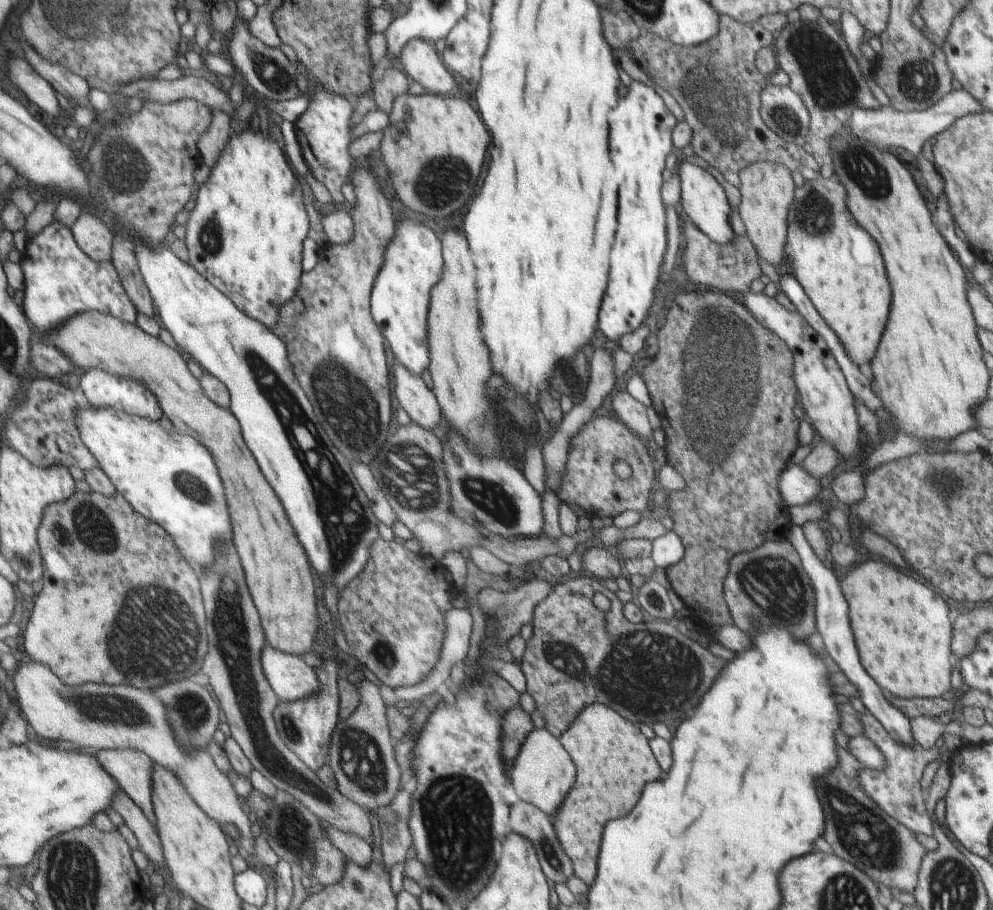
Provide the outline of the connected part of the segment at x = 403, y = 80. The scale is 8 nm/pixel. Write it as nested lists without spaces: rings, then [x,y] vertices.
[[[396,69],[384,70],[383,78],[372,89],[372,99],[377,105],[377,110],[389,116],[393,100],[407,93],[409,81],[410,79],[404,73]]]

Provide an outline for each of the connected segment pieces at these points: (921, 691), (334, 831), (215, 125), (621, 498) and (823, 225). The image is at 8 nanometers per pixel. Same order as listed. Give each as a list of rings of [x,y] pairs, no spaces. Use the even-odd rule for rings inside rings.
[[[881,560],[857,564],[841,580],[841,590],[849,604],[849,622],[859,662],[877,687],[893,697],[943,698],[949,690],[949,636],[952,635],[947,606],[941,596]]]
[[[325,825],[325,832],[325,836],[328,836],[331,842],[346,855],[348,862],[357,867],[367,867],[370,864],[372,848],[368,840],[327,825]]]
[[[213,109],[213,122],[207,132],[201,134],[197,144],[201,163],[210,170],[217,164],[217,160],[234,133],[229,126],[230,115],[226,111]]]
[[[593,417],[585,424],[568,445],[566,472],[556,491],[559,500],[565,505],[575,505],[582,509],[589,519],[592,517],[615,517],[624,511],[641,514],[649,502],[649,490],[653,486],[653,464],[647,454],[645,444],[635,438],[621,420]],[[621,460],[631,469],[631,476],[622,480],[613,472],[613,463]],[[573,486],[573,488],[565,488]]]
[[[817,178],[813,181],[805,181],[796,189],[797,201],[793,200],[788,216],[787,244],[785,244],[786,259],[789,260],[789,272],[801,286],[803,292],[815,311],[823,318],[829,329],[839,338],[847,357],[855,364],[869,363],[883,324],[887,320],[887,308],[889,308],[889,282],[885,278],[885,268],[881,262],[879,248],[875,240],[853,220],[853,216],[847,212],[845,206],[845,188],[835,182],[837,178]]]

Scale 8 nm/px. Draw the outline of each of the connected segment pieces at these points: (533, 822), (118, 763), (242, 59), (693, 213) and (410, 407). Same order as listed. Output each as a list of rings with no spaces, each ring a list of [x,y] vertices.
[[[520,799],[511,804],[511,828],[532,842],[540,868],[553,883],[565,883],[573,874],[572,862],[564,852],[551,820],[539,809]]]
[[[102,749],[96,756],[119,782],[126,794],[157,823],[154,803],[154,761],[141,750]]]
[[[235,20],[231,37],[227,39],[225,51],[231,56],[235,67],[242,73],[247,83],[261,95],[276,101],[291,100],[299,96],[299,68],[285,56],[283,50],[278,47],[265,45],[261,40],[251,35],[249,22]]]
[[[687,161],[679,166],[677,174],[680,181],[680,202],[678,207],[680,216],[692,223],[698,229],[698,232],[703,233],[714,244],[727,245],[731,243],[733,241],[733,232],[731,232],[731,226],[729,226],[731,206],[727,204],[723,188],[715,182],[715,178],[709,172],[701,170],[701,168],[693,166]]]
[[[397,362],[393,366],[395,398],[409,419],[422,430],[431,431],[439,424],[440,411],[432,394],[420,376],[408,372]]]

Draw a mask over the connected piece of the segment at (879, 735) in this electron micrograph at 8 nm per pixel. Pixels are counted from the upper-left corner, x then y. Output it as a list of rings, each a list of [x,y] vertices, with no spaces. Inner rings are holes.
[[[869,712],[857,714],[862,724],[863,736],[870,739],[887,760],[887,767],[880,772],[862,767],[858,771],[858,784],[864,794],[899,825],[908,829],[913,835],[932,836],[934,832],[934,812],[929,812],[929,796],[927,790],[921,788],[921,780],[925,780],[925,768],[933,764],[943,749],[921,749],[915,742],[911,747],[899,745],[893,741]]]

